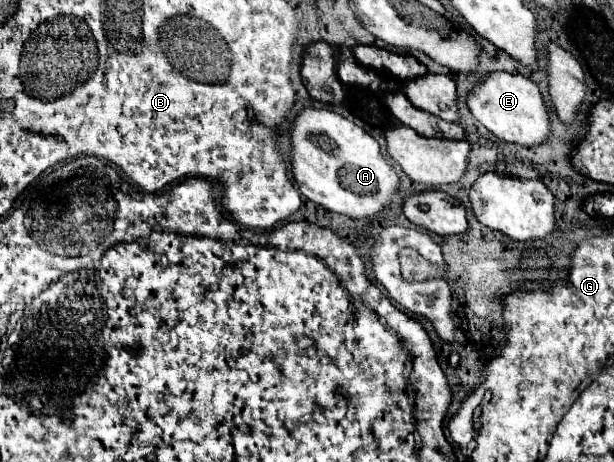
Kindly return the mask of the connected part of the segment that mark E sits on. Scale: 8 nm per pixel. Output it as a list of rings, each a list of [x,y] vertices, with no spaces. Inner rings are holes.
[[[506,71],[488,73],[480,83],[476,83],[468,91],[466,105],[470,113],[502,141],[532,147],[546,141],[550,135],[548,111],[540,95],[540,89],[534,81],[530,81],[524,75],[512,75]]]

